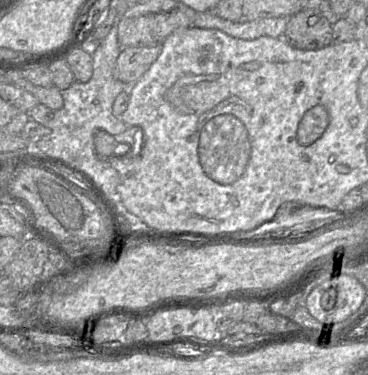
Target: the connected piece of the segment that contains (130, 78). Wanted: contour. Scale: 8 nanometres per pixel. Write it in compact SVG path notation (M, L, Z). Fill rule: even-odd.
M162 44L145 47L123 47L116 61L114 77L126 85L134 84L157 59Z

